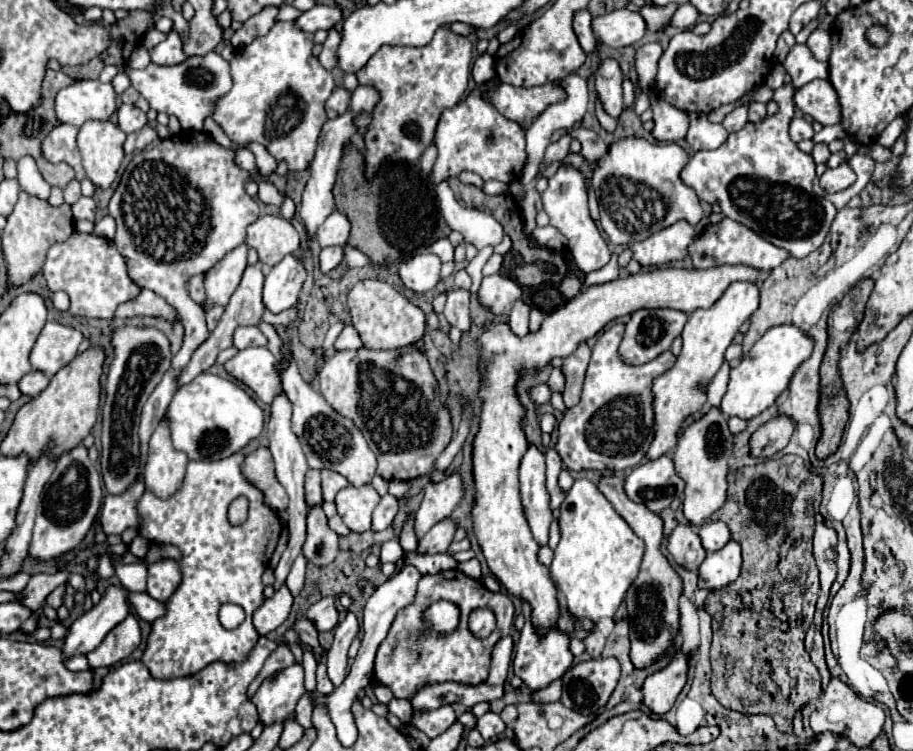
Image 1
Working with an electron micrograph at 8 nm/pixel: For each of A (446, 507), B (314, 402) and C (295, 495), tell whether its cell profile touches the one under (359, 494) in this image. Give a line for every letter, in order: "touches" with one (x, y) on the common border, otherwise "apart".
A: apart
B: touches (360, 485)
C: apart

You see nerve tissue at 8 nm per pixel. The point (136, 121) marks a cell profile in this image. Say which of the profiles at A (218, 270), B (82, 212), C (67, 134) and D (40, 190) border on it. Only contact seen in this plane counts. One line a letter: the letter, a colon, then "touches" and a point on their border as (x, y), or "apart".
A: apart
B: apart
C: apart
D: apart

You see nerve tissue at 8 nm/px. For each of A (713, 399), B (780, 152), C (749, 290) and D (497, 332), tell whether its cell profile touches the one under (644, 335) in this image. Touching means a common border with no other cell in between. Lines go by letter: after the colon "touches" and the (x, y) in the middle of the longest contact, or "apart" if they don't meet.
A: apart
B: apart
C: touches (684, 325)
D: touches (659, 308)

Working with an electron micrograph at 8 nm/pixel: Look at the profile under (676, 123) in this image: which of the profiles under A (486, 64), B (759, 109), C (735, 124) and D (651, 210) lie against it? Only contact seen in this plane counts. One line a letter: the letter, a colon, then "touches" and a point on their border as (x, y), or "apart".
A: apart
B: apart
C: apart
D: touches (669, 141)

